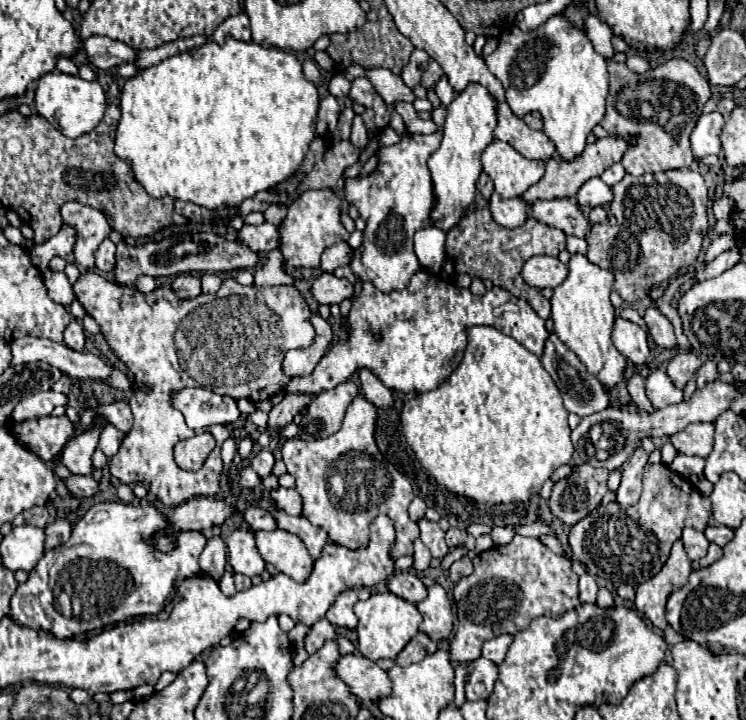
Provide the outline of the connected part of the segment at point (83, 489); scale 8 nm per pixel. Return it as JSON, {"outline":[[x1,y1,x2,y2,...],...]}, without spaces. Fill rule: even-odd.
{"outline":[[70,475,64,485,76,497,94,497,98,493,98,483,90,475]]}

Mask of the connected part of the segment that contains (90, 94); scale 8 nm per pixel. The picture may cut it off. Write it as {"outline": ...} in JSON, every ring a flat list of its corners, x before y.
{"outline":[[46,73,38,81,36,109,46,121,50,121,66,137,76,139,84,133,90,133,102,121,106,109,106,93,98,81,84,81,80,77,64,73]]}

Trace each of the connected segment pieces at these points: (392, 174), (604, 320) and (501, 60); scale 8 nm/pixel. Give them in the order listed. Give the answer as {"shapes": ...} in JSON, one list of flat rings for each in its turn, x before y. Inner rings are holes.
{"shapes":[[[406,133,400,143,378,147,378,165,370,175,346,179,346,201,356,205,360,217,366,221,364,243,354,249,352,271,360,281,370,281,378,291,402,291,410,277,420,269,414,253,412,237,418,229,430,225,430,211,434,207,432,177,428,171,428,157,440,147,442,133,410,135]],[[572,255,568,263,568,277,562,285,554,289,552,295,552,319,554,333,560,341,576,353,576,357,586,365,588,373,592,373,604,387,614,389,618,383,626,381,628,359,618,353,612,343,612,327,614,327,614,307,610,303,610,291,614,283,614,275,598,265,590,263,586,255]],[[562,15,550,17,540,29,530,33,522,33,518,27,514,27,500,37,498,49,490,57,486,57,486,65,506,89,506,101,516,117,524,117,532,111,538,111,542,115,544,133,554,143,560,159,574,161,584,153,586,137,604,117,604,103,608,95,606,59,594,51,592,41,586,37,586,33,572,27]]]}

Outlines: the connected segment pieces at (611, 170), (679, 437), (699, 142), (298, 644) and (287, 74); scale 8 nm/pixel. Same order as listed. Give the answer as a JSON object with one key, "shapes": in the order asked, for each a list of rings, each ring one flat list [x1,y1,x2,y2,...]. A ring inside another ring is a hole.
{"shapes":[[[614,163,612,167,608,167,608,169,600,175,600,179,602,179,606,185,610,185,610,187,612,187,612,185,616,185,624,175,626,175,624,167,622,167,620,163]],[[692,423,670,437,678,453,708,457,714,445,714,423]],[[714,111,714,113,708,113,708,115,702,115,690,135,690,141,692,141,692,153,696,159,702,159,706,155,712,155,712,153,718,153,722,147,720,147,720,133,722,133,722,127,724,127,724,117]],[[296,623,294,629,288,631,288,637,290,637,290,644,293,648,304,648,304,641,308,633,308,627,302,625,302,623]],[[226,37,224,45,216,45,214,41,208,41,198,49,168,57,160,65,154,65,150,69,142,69,136,77,128,79,128,83,122,89,122,99,120,99,122,119,118,123,114,151,122,161,126,161,132,167,132,171,136,175,136,181,146,189,146,193,150,197,158,199,158,197,170,195,172,199,190,201,190,203,206,207,206,209,232,207,232,205,242,203,248,197,254,197,258,191,268,191,268,189,276,187,278,183,286,181,290,175,294,175,298,171,298,167,302,165,302,159,308,153,308,147,314,139,318,105,320,105,318,89,304,77,302,65,294,57,294,53,286,53,286,51,274,49,274,47,268,49,268,47,262,47,262,45,256,45,256,43,236,41,232,37]]]}

